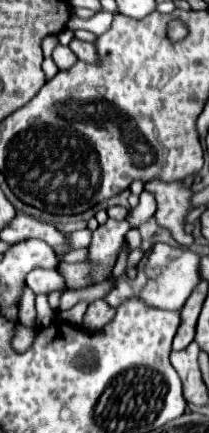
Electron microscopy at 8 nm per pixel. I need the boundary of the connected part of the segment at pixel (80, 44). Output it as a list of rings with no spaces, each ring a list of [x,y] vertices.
[[[73,39],[73,41],[69,43],[69,47],[71,47],[71,51],[73,51],[81,61],[87,61],[87,63],[95,63],[95,61],[97,61],[97,53],[95,53],[93,43]]]

